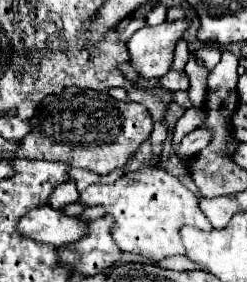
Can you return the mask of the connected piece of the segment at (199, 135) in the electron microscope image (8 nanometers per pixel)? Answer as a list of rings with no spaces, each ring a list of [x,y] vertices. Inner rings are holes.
[[[201,127],[201,129],[195,129],[193,133],[189,133],[183,143],[179,145],[179,151],[183,155],[189,155],[189,157],[195,157],[203,147],[207,147],[211,143],[211,129],[207,127]]]

